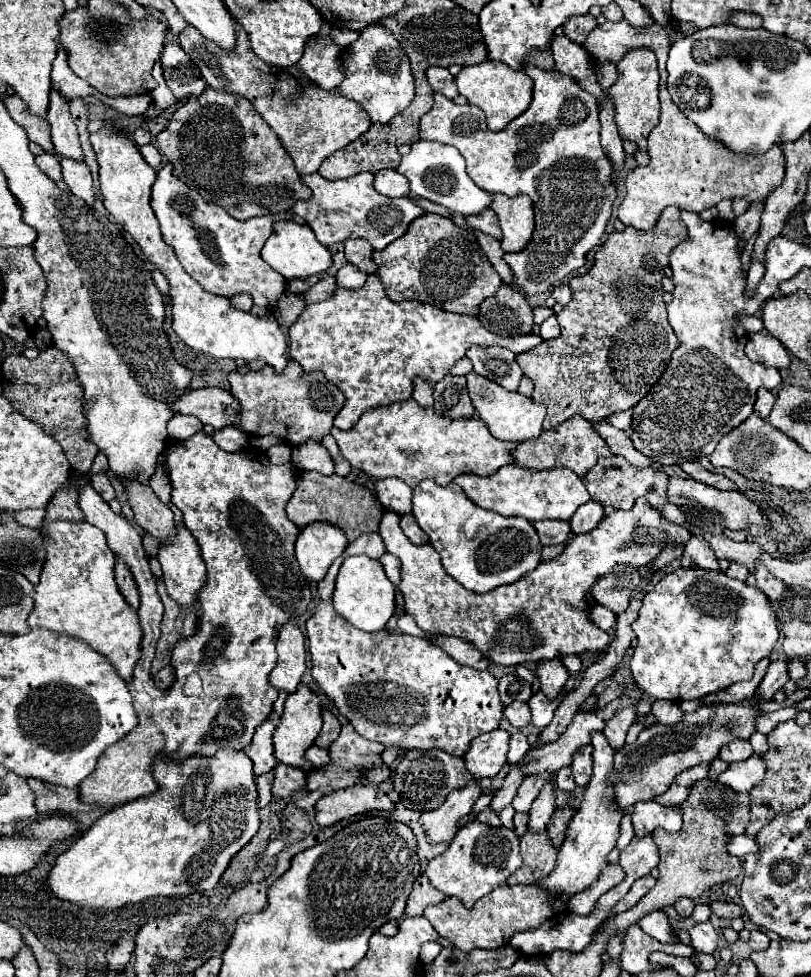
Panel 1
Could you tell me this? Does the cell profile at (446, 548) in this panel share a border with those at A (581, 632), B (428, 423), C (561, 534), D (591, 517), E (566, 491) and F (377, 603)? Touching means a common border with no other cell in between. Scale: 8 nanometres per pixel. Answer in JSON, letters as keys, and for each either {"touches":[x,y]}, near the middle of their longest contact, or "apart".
{"A":{"touches":[474,590]},"B":{"touches":[433,482]},"C":{"touches":[537,534]},"D":"apart","E":{"touches":[488,508]},"F":"apart"}

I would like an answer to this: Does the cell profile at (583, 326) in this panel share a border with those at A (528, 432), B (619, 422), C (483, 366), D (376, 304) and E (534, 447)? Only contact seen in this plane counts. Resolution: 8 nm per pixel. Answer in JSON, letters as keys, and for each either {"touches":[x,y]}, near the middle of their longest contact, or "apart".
{"A":{"touches":[544,407]},"B":{"touches":[617,411]},"C":{"touches":[518,365]},"D":{"touches":[529,350]},"E":{"touches":[570,418]}}

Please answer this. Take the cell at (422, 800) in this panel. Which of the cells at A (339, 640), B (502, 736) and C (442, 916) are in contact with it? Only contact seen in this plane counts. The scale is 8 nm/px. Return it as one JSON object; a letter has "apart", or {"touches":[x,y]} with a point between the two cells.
{"A":{"touches":[437,748]},"B":{"touches":[467,769]},"C":"apart"}

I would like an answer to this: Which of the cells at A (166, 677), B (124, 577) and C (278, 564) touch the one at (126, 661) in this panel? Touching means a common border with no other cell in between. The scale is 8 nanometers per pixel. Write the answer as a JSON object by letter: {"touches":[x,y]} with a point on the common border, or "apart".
{"A":"apart","B":{"touches":[119,589]},"C":{"touches":[139,645]}}

